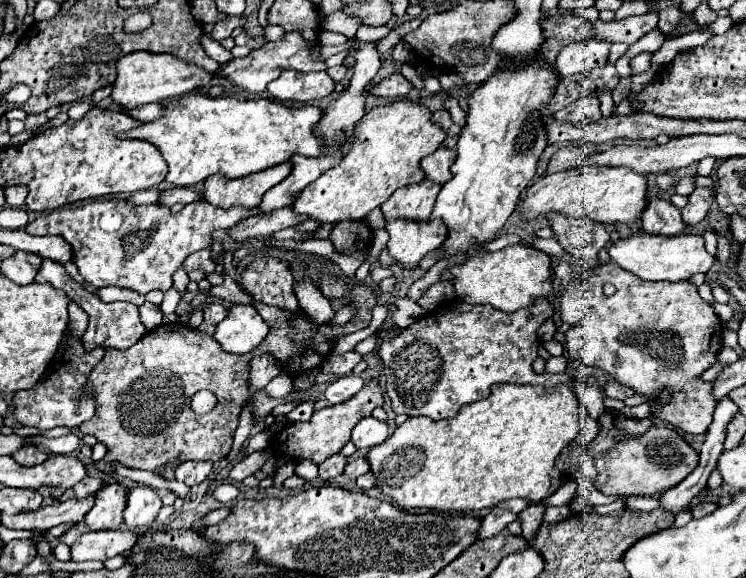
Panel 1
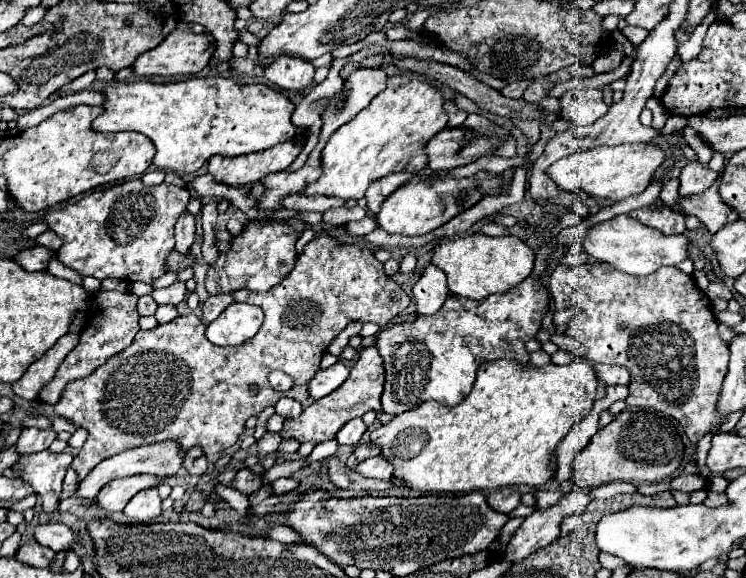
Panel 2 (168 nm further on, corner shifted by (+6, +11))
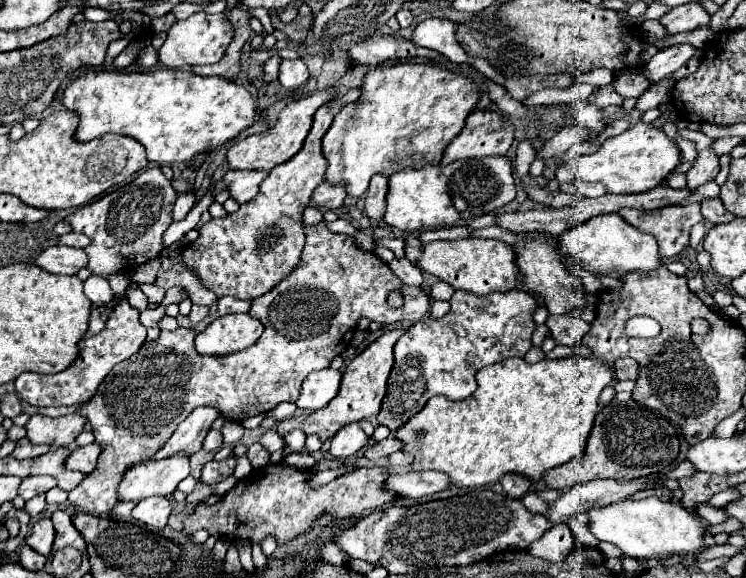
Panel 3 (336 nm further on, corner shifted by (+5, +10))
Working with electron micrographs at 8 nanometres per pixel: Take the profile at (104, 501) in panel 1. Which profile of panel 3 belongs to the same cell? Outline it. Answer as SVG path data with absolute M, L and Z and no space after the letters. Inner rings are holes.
M174 455L162 461L142 463L138 469L126 471L118 485L118 499L138 503L150 495L168 497L188 475L190 465L186 455Z

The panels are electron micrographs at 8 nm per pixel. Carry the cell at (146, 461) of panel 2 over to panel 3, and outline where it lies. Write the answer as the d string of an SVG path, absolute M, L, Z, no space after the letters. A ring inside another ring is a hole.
M210 407L194 409L194 413L190 413L190 417L186 417L178 425L174 435L166 441L166 445L162 449L158 449L158 453L154 453L146 461L166 459L166 457L172 457L178 453L186 453L188 457L192 457L194 453L198 453L202 449L202 441L216 417L220 417L220 413L216 409L210 409Z

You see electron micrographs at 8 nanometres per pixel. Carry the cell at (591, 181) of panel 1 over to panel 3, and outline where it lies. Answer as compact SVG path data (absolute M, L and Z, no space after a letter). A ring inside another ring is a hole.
M638 121L628 131L606 139L604 145L592 153L566 161L566 171L574 179L586 183L602 183L608 193L628 195L628 193L644 193L660 185L660 181L676 169L680 163L680 151L676 143L672 143L662 129L652 129L648 123Z

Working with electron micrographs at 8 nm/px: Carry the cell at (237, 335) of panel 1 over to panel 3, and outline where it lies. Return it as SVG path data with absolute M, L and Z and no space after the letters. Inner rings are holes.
M248 313L224 315L196 335L196 349L202 355L226 355L246 349L258 341L264 325Z

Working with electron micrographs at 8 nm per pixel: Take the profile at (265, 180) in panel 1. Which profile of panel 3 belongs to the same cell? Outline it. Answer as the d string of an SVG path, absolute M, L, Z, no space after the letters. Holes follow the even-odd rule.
M326 89L322 93L316 93L312 97L300 99L300 101L292 101L290 105L286 105L282 109L282 113L278 115L278 121L274 123L272 129L256 133L256 135L248 135L246 139L238 141L236 145L232 145L226 153L226 161L230 165L230 169L254 169L254 171L270 171L276 165L282 165L286 161L290 161L304 145L310 127L312 127L312 115L316 113L318 107L326 105L328 101L334 99L334 89Z

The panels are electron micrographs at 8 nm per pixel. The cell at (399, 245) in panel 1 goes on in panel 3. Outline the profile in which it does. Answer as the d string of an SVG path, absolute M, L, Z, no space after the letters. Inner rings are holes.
M484 157L458 161L450 165L426 165L422 169L404 169L390 177L386 213L382 221L400 231L422 231L450 227L460 219L454 203L462 203L462 221L492 213L516 197L512 167L508 157Z

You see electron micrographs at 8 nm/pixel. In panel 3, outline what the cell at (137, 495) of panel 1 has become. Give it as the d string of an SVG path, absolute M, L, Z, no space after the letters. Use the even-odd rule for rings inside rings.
M146 497L132 509L132 517L136 521L142 521L142 523L152 525L156 529L162 529L168 523L170 509L172 507L166 497Z

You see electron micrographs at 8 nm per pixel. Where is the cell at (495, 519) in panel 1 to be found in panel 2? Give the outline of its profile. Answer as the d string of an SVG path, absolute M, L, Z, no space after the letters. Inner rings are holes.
M505 486L505 488L493 490L493 492L487 496L487 500L489 500L489 504L491 504L495 510L509 514L509 512L513 512L513 510L521 504L521 492L519 492L515 486L513 486L513 488Z

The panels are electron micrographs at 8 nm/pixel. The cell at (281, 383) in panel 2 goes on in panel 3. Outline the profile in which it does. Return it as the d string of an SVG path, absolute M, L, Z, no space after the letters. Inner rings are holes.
M332 367L310 373L302 383L302 391L296 405L300 409L310 409L310 411L326 407L338 393L340 379L342 379L342 371L336 371Z

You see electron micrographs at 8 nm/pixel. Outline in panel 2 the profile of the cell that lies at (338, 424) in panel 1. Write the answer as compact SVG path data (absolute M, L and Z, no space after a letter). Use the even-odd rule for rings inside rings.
M367 346L359 352L357 362L351 368L351 374L347 378L347 382L337 390L331 392L329 396L315 400L311 406L307 406L299 418L295 420L287 420L285 428L281 430L283 438L295 438L299 442L325 442L325 440L333 440L335 434L341 430L341 426L347 420L359 418L369 410L379 412L381 410L381 392L383 392L383 382L385 382L385 370L383 370L383 358L379 356L377 346Z

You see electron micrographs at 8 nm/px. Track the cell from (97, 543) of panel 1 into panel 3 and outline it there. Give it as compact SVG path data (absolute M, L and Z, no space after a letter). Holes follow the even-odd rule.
M38 519L34 525L32 525L32 531L26 539L26 543L38 551L40 555L50 555L50 549L52 549L52 543L54 543L54 525L50 519Z

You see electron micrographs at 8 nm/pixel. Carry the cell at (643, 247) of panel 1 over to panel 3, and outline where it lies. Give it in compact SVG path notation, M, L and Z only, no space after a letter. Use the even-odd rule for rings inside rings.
M618 213L598 215L574 229L562 233L560 237L562 251L570 253L586 271L602 273L610 277L622 277L630 271L654 271L662 265L662 257L658 253L658 241L648 235L640 233L636 227L630 227Z

